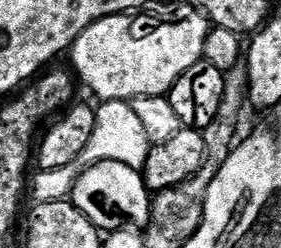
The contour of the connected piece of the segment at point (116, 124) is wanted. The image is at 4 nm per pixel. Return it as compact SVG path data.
M105 100L95 108L95 130L93 138L89 140L89 146L80 154L79 159L69 166L61 166L61 170L36 171L33 176L33 188L35 184L35 204L45 202L57 202L70 197L79 175L87 168L97 166L101 162L121 162L130 168L142 169L147 156L151 153L153 145L147 137L145 126L141 126L141 118L137 118L134 103L126 100Z

